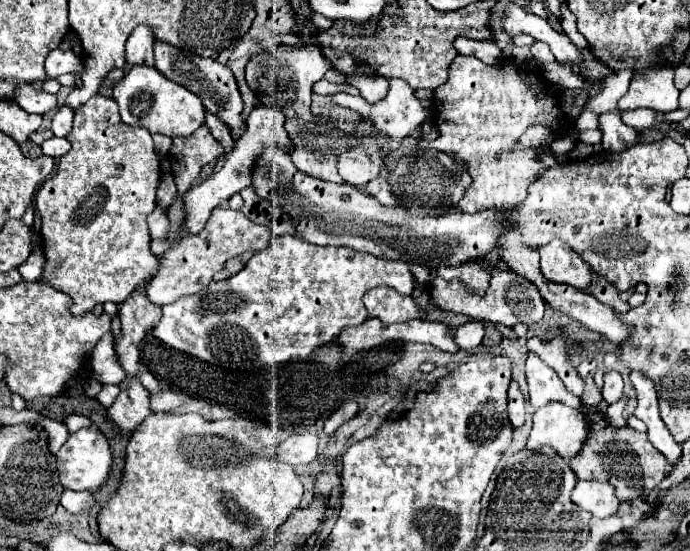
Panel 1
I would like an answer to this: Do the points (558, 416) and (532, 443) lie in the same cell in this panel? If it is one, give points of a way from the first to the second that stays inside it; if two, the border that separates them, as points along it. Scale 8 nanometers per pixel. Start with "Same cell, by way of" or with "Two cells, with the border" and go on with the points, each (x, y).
Same cell, by way of (543, 435)

